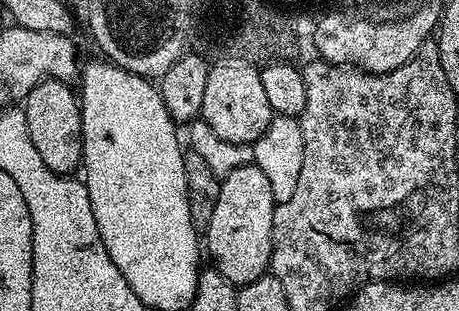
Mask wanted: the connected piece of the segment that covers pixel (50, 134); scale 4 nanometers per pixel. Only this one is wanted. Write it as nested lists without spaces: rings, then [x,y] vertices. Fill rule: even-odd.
[[[45,78],[28,92],[22,109],[27,117],[29,136],[33,136],[41,160],[45,160],[55,174],[74,175],[83,161],[83,125],[76,91],[68,83]]]

